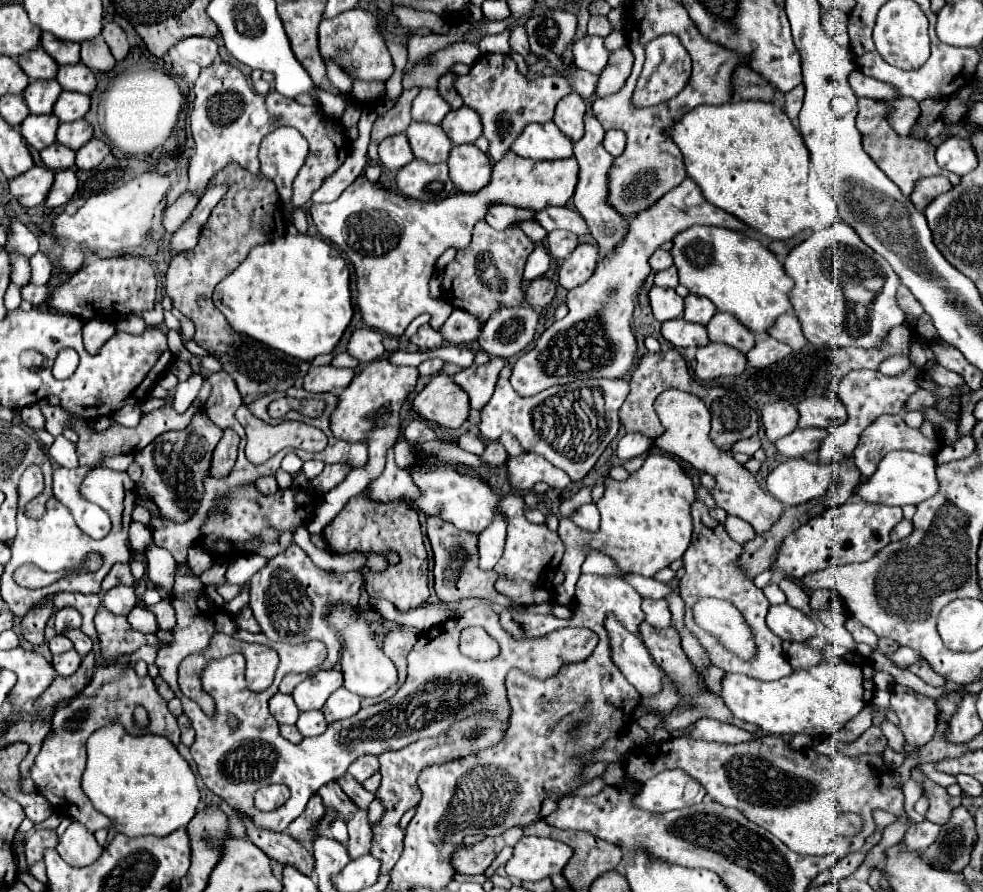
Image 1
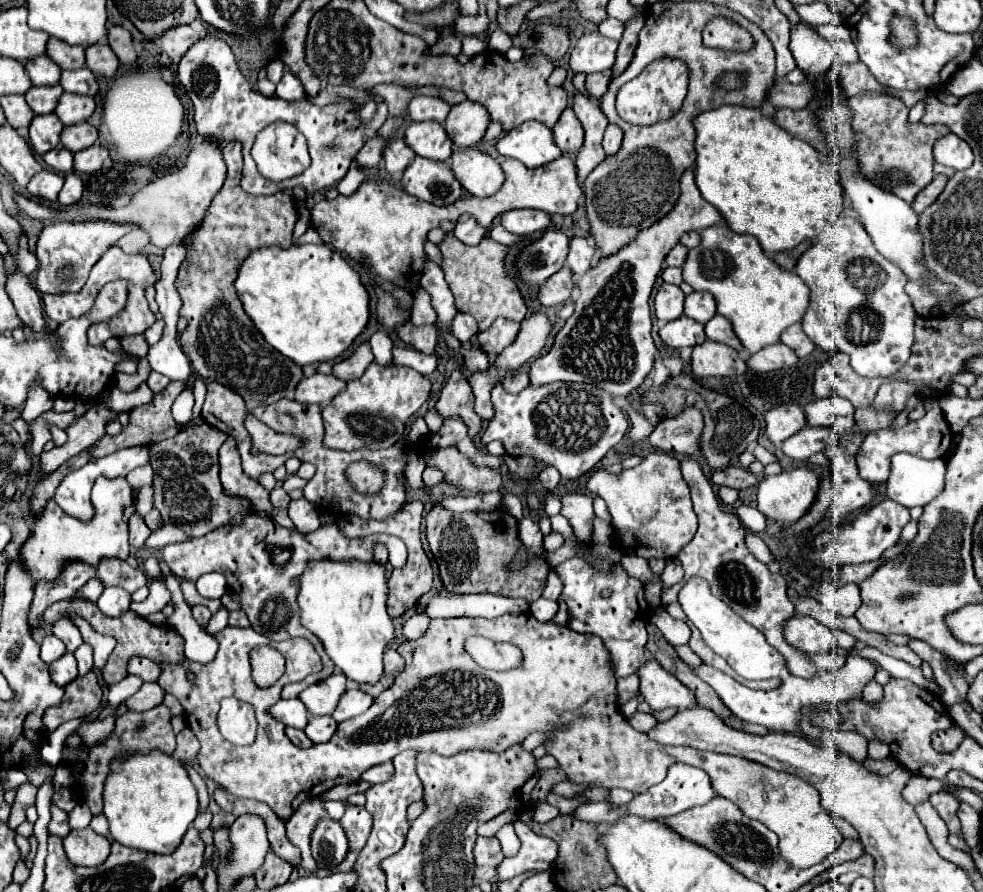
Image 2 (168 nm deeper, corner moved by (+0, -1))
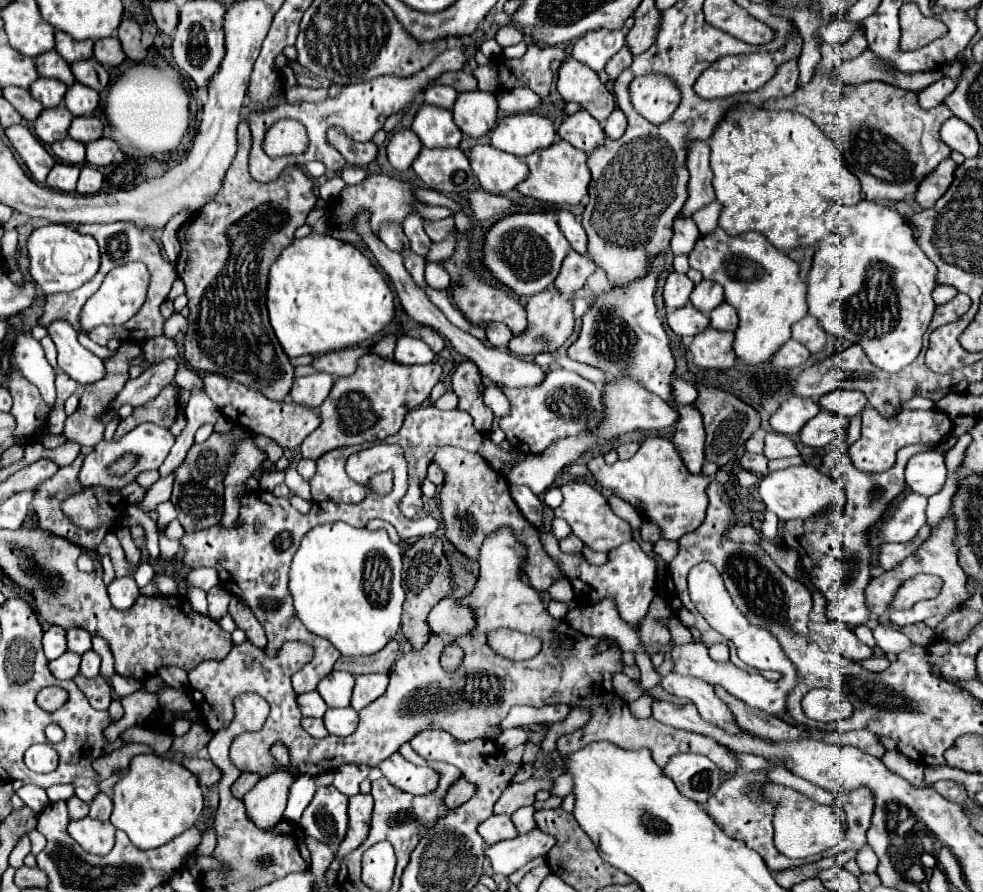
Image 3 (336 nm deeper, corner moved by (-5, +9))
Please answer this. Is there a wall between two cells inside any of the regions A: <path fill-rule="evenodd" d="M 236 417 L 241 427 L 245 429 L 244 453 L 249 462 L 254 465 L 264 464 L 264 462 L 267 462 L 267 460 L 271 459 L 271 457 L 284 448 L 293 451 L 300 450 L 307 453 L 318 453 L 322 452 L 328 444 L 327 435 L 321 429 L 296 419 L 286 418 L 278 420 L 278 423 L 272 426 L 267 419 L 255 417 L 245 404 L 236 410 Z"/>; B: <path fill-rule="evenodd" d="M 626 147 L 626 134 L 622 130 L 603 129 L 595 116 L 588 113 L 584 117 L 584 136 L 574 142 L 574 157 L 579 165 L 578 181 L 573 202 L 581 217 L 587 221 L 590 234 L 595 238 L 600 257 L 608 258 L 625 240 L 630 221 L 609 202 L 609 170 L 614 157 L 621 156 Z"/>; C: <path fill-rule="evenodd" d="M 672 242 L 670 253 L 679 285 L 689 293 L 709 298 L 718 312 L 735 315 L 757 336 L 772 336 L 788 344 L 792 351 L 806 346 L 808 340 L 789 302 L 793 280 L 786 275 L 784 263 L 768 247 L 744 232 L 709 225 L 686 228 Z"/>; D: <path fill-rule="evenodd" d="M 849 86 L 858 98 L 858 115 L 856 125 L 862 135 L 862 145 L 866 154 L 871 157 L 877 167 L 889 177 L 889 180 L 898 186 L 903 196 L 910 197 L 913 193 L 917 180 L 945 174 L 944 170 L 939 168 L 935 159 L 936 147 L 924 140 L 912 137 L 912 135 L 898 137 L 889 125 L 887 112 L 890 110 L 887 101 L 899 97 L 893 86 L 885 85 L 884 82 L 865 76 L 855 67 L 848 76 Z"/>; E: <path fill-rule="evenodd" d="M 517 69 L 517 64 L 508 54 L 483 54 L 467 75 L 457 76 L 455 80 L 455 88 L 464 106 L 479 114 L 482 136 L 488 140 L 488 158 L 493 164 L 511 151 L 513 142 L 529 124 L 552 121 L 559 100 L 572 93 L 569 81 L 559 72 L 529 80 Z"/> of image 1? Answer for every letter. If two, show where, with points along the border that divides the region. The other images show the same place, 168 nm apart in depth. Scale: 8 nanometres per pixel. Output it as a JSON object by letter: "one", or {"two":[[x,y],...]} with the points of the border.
{"A":"one","B":{"two":[[606,129],[602,144],[603,148],[613,157]]},"C":{"two":[[791,311],[788,310],[781,313],[764,333]]},"D":{"two":[[858,99],[860,97],[869,97],[886,102]]},"E":"one"}

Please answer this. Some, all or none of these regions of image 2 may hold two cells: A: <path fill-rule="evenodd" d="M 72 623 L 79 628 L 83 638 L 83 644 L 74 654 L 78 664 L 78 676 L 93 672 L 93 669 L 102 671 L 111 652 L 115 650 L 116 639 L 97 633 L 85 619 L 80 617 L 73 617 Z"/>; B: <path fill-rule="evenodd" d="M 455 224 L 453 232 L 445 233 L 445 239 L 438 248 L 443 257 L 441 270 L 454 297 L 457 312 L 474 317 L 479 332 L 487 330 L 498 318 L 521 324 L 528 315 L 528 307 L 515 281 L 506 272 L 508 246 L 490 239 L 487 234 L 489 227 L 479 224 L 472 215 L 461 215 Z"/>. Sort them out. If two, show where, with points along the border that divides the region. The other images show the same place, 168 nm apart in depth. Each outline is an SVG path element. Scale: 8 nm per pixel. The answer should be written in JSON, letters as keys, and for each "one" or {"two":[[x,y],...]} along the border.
{"A":{"two":[[83,642],[93,651],[94,668]]},"B":{"two":[[451,232],[463,242],[471,245],[478,243],[486,232]]}}

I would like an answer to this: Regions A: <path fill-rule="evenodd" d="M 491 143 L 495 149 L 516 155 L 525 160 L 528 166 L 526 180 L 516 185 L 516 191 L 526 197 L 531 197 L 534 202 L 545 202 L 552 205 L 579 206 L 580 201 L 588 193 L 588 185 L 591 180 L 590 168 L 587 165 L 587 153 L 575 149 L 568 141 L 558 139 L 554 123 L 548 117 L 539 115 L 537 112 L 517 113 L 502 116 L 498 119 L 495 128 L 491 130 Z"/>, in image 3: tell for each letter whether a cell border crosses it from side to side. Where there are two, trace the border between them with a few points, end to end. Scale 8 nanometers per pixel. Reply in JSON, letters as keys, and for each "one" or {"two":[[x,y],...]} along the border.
{"A":{"two":[[557,139],[545,148],[538,148],[531,152],[524,159]]}}

